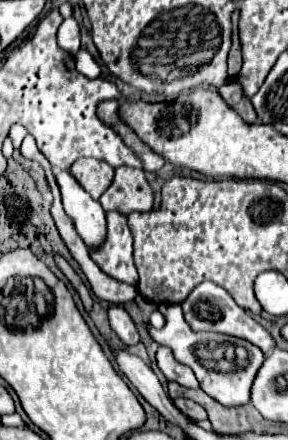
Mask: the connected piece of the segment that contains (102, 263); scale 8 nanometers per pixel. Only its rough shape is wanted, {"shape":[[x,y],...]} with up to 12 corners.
{"shape":[[108,211],[106,239],[90,257],[112,279],[136,285],[128,217]]}

